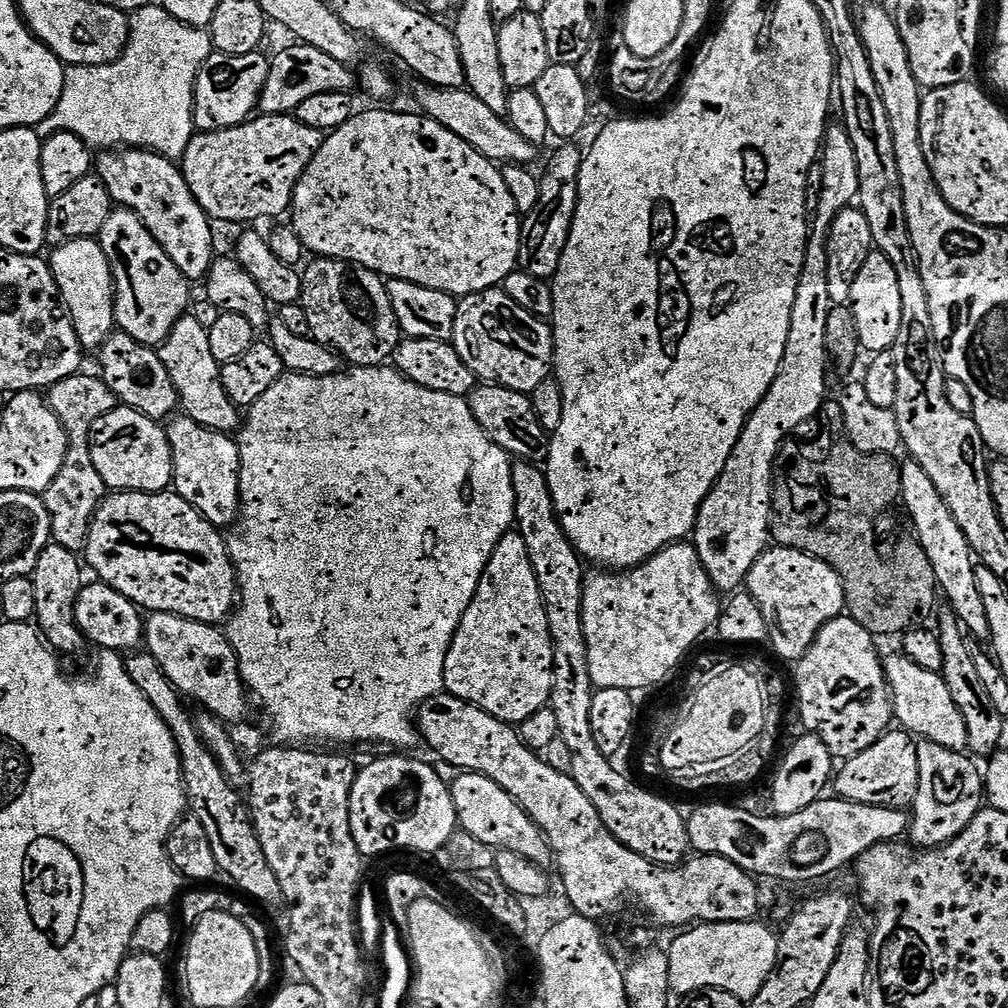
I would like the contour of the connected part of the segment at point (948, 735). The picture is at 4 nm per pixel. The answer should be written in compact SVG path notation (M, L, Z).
M897 654L897 656L887 657L884 660L884 677L892 689L892 706L895 719L903 731L911 734L920 740L929 740L938 746L946 746L946 750L964 752L968 748L968 730L950 690L946 686L943 675L939 672L922 670L909 656Z

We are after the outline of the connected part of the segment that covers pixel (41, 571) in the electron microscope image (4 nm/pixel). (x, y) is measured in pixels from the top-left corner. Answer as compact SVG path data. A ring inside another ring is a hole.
M49 542L38 558L38 566L31 575L36 609L34 620L47 645L57 654L76 652L85 647L86 641L76 624L76 599L80 596L82 560L77 553Z

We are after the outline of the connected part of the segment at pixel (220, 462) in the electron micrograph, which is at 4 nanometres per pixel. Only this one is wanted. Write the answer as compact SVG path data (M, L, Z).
M183 414L177 415L166 431L172 443L172 483L176 495L190 502L214 527L231 529L240 515L239 443L229 433L210 430Z

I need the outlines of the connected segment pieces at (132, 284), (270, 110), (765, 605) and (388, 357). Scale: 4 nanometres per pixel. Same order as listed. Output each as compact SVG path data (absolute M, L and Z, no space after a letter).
M117 207L112 211L110 218L106 218L106 226L101 230L98 239L112 267L112 283L116 285L116 328L143 344L149 346L163 344L165 338L174 330L176 323L189 311L189 280L180 273L178 266L174 266L174 262L170 262L166 250L162 250L154 234L146 230L138 214L134 214L128 208Z
M296 42L293 45L293 48L284 48L276 57L271 57L270 74L258 105L263 115L287 116L295 113L306 98L314 98L314 94L352 92L357 87L357 77L349 65L338 62L338 58L330 58L330 54L322 54L322 50L314 50L309 44Z
M769 547L752 567L746 591L766 618L768 640L784 660L798 662L816 641L816 635L845 611L844 583L826 562L793 548Z
M316 258L311 262L313 264L302 272L304 289L300 292L299 298L299 303L304 305L311 339L332 349L349 365L357 368L378 368L387 365L393 359L402 339L402 333L385 281L376 272L350 270L347 260Z

